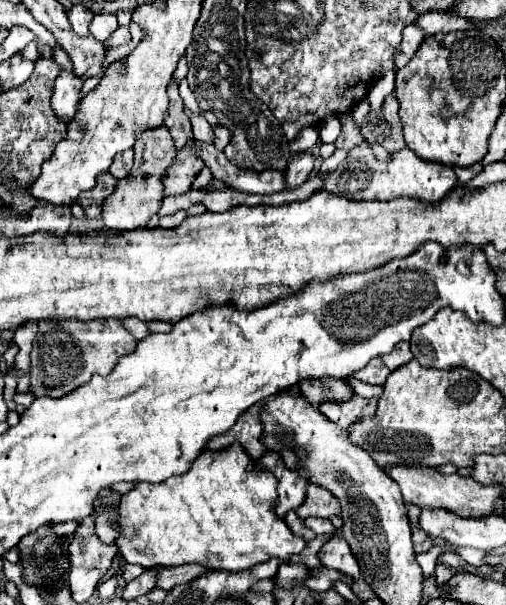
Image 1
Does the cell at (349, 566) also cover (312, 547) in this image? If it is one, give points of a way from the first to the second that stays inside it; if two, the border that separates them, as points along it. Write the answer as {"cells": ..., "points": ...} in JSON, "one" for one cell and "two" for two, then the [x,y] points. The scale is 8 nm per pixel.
{"cells":"two","points":[[321,565],[318,553],[320,552],[320,549],[331,539],[331,536]]}

